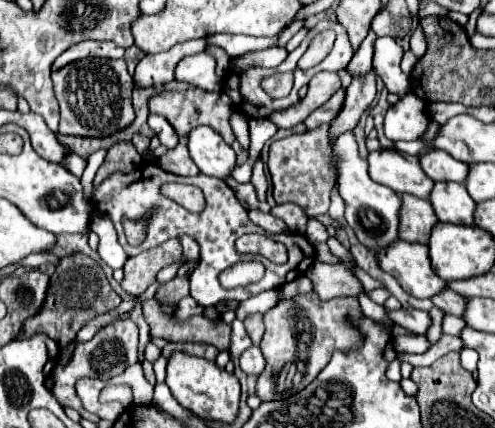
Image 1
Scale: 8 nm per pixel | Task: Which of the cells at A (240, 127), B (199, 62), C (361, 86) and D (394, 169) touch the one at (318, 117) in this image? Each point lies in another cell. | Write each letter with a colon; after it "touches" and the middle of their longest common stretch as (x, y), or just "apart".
A: apart
B: apart
C: touches (342, 107)
D: apart

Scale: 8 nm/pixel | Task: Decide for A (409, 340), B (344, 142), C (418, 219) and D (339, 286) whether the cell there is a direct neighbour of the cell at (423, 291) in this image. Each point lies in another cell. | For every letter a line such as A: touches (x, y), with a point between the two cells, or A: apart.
A: apart
B: touches (388, 246)
C: touches (412, 242)
D: apart

